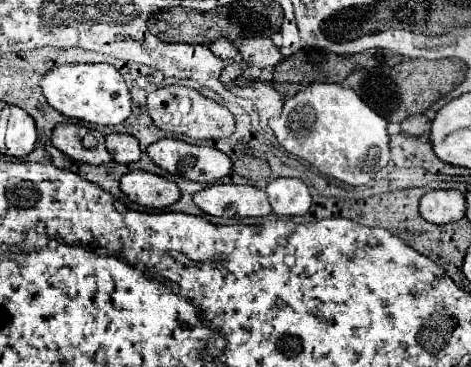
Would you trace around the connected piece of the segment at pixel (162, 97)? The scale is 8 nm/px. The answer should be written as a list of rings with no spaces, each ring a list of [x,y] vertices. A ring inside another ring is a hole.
[[[173,84],[173,86],[157,88],[155,92],[147,96],[147,112],[151,114],[155,126],[159,126],[161,130],[171,132],[171,134],[185,134],[195,140],[209,140],[209,138],[219,140],[235,132],[233,114],[219,102],[205,98],[201,92],[189,86]]]

